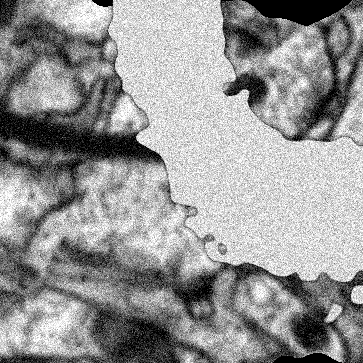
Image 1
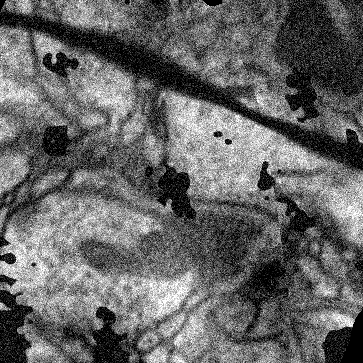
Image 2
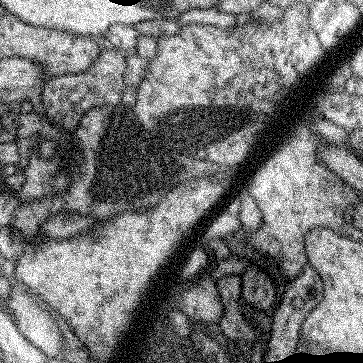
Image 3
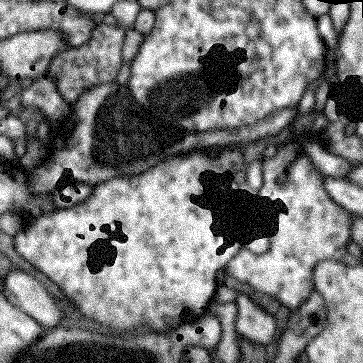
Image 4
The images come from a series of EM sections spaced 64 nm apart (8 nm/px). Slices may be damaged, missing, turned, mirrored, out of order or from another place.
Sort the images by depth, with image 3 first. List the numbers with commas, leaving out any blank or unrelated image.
3, 4, 2, 1

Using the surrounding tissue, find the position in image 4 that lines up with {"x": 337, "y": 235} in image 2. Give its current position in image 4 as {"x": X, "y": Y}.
{"x": 6, "y": 169}

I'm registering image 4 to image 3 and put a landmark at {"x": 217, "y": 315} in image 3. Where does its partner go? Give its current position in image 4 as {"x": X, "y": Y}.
{"x": 218, "y": 341}

